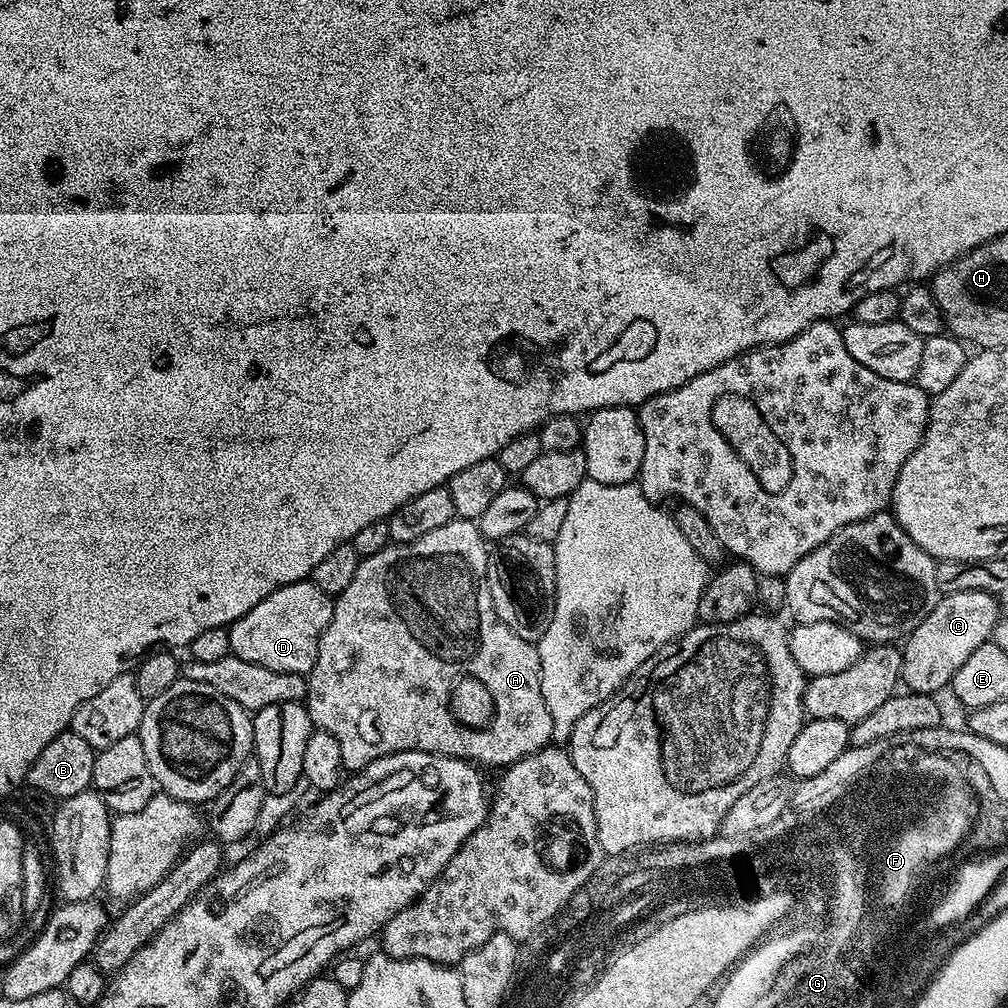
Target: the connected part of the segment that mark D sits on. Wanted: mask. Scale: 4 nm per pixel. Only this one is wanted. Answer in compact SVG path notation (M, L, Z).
M311 579L299 580L274 590L274 594L262 598L262 602L254 606L254 610L242 614L242 618L235 620L228 628L231 655L242 658L242 662L254 662L254 666L266 666L266 670L301 674L311 672L318 658L318 642L332 617L333 603L333 597L326 595Z

